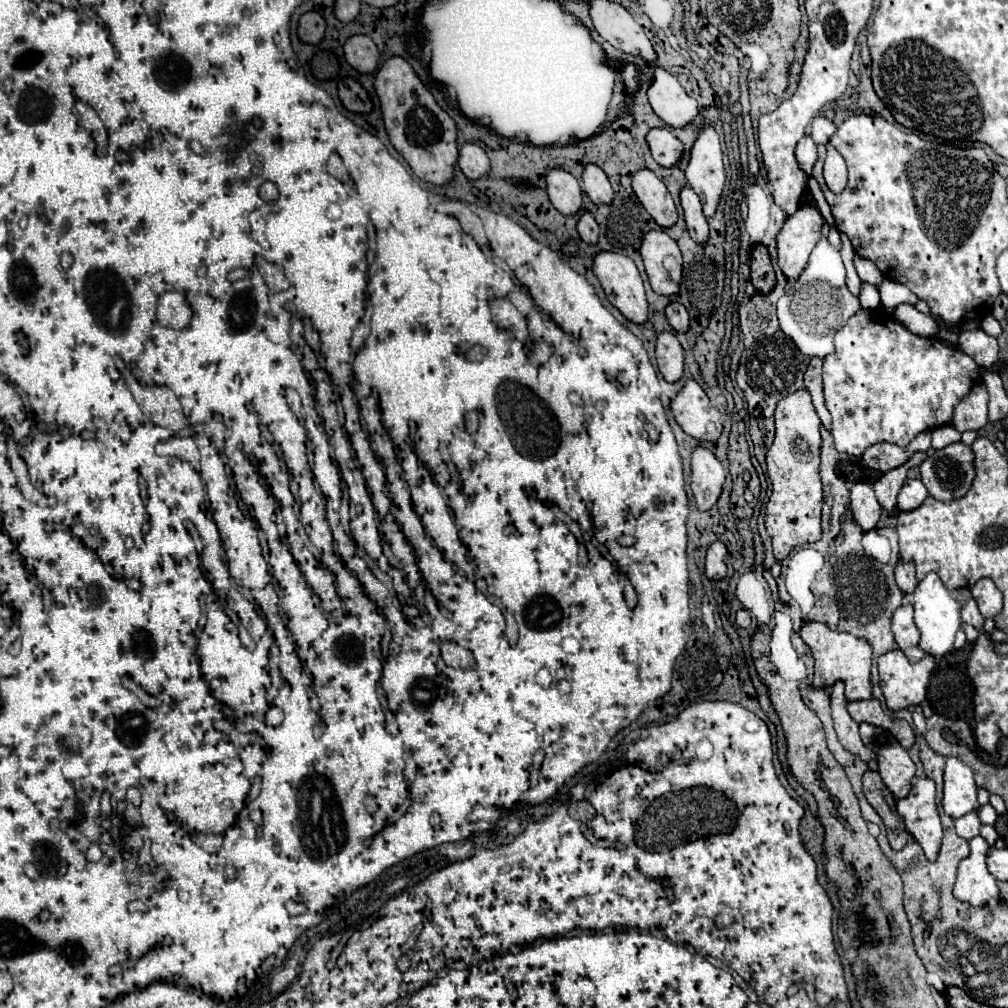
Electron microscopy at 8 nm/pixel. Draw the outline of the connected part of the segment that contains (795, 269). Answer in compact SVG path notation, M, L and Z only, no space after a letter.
M802 206L802 208L798 208L796 214L786 218L786 224L782 226L782 230L778 232L778 238L776 238L776 242L778 242L778 266L786 278L796 280L800 276L800 272L806 268L808 256L814 250L816 242L820 240L820 226L822 226L822 216L812 206Z

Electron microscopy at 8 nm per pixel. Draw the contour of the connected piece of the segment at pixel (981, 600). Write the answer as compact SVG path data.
M982 578L974 586L970 586L972 598L978 602L980 614L984 618L996 618L1002 612L1002 592L994 586L992 580Z

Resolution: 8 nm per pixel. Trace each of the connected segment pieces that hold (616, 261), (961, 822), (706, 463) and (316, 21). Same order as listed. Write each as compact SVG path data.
M600 252L594 258L594 274L600 280L604 294L630 322L644 324L648 318L648 302L644 284L636 264L616 252Z
M970 812L962 818L956 818L954 820L954 826L956 826L956 834L964 840L972 840L974 836L978 836L978 830L980 830L980 820L976 816L976 812Z
M698 446L692 452L692 484L690 484L698 510L710 510L716 504L724 480L726 472L720 460L708 448Z
M306 12L298 22L298 38L306 44L318 44L324 36L326 22L318 12Z

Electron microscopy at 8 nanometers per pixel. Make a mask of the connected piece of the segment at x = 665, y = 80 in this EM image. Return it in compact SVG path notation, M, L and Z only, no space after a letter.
M654 68L654 78L648 88L648 102L654 112L674 128L682 128L698 116L698 102L690 98L680 82L664 68Z

